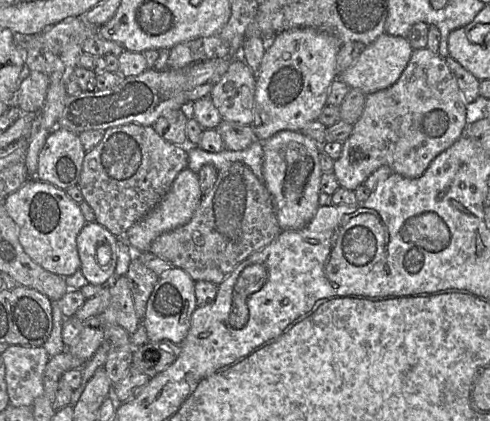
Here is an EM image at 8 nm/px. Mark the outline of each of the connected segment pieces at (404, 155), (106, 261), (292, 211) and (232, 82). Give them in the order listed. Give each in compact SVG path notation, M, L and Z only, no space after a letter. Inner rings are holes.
M427 48L414 49L411 58L402 72L399 79L390 87L368 94L366 96L365 107L360 119L355 123L351 135L343 142L342 153L337 160L334 160L333 173L335 174L340 187L355 191L358 186L362 185L368 176L381 166L388 166L393 173L397 173L407 178L418 178L427 170L434 158L440 153L452 146L462 135L465 134L466 128L472 119L472 110L462 97L455 76L447 66L445 58L433 53Z
M97 222L86 223L77 236L80 271L93 285L109 285L115 278L118 238Z
M283 130L263 142L263 152L263 182L272 197L280 229L304 228L320 206L321 145L300 131Z
M240 57L232 60L227 72L209 97L223 121L252 125L254 120L255 73Z

